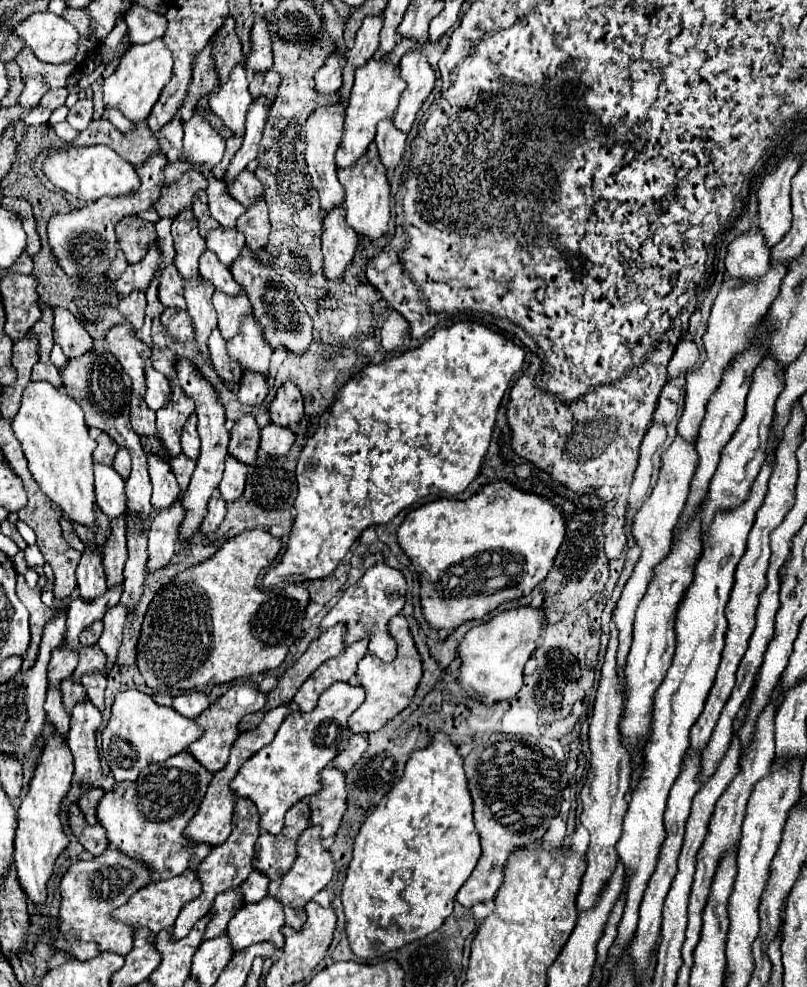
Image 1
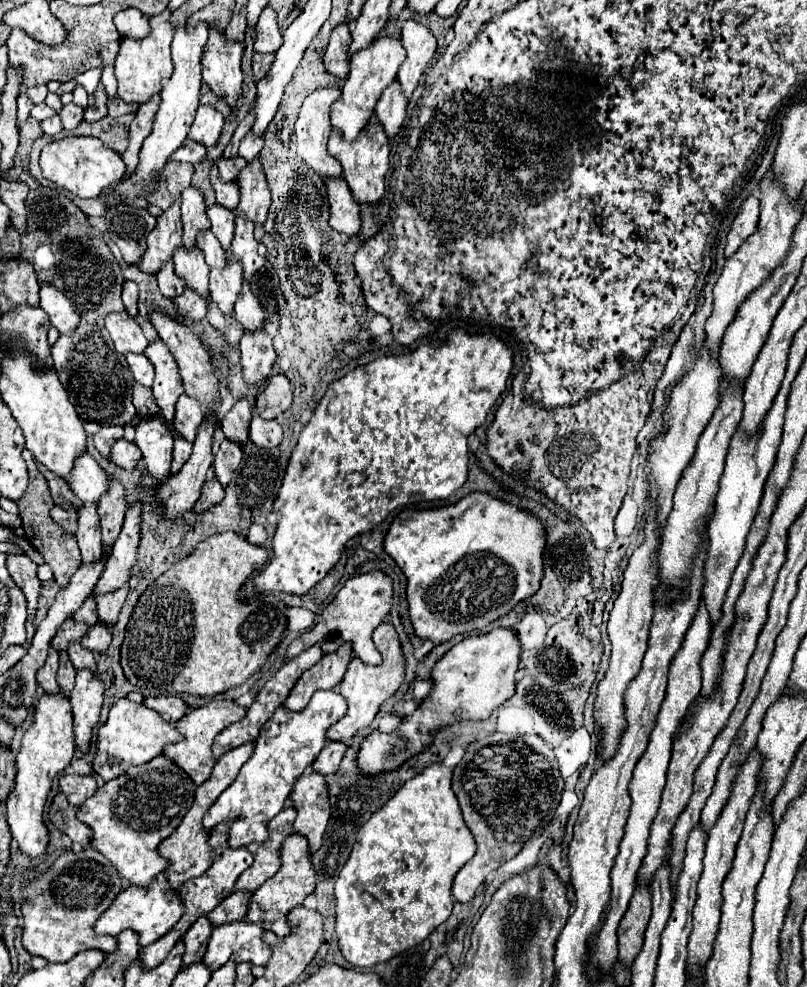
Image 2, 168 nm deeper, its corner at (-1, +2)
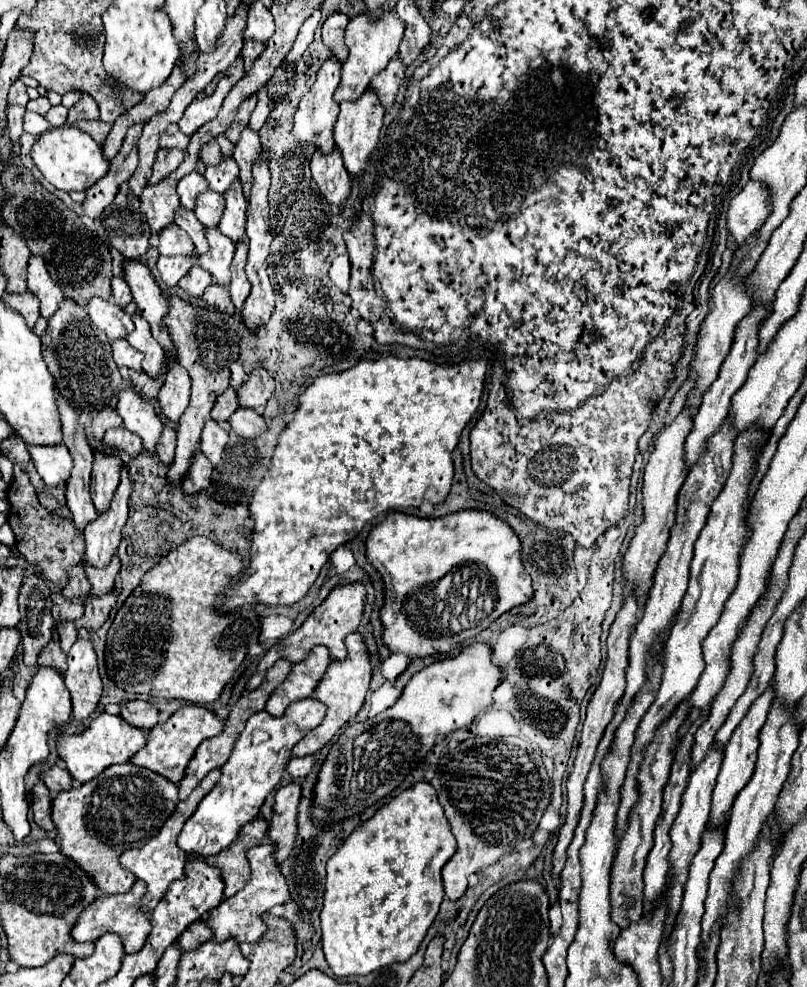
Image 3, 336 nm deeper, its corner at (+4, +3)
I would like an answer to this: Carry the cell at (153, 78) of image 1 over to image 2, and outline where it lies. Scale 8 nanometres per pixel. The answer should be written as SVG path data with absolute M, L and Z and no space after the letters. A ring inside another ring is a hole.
M165 10L159 16L153 16L151 32L143 40L123 38L119 46L119 54L115 58L115 78L119 82L119 98L133 104L145 104L151 100L155 92L161 92L163 80L171 78L173 74L173 60L171 60L171 40L173 40L173 28L169 24L169 10Z

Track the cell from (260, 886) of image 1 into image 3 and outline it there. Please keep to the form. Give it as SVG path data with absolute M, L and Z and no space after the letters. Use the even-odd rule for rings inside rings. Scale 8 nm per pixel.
M198 921L198 923L192 923L192 925L176 939L176 943L178 943L180 949L186 953L186 951L194 951L194 947L198 947L200 943L206 943L210 937L212 937L212 931L208 929L208 925L206 925L204 921Z

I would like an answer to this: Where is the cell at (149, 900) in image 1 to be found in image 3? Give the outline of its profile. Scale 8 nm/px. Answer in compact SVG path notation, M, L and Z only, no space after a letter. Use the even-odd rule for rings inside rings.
M136 881L126 895L98 895L98 899L94 899L94 903L90 903L90 907L86 907L82 915L78 915L78 921L72 927L72 939L78 943L86 943L86 941L96 941L104 933L116 933L122 939L126 955L140 951L152 929L148 915L140 911L142 895L144 895L144 883L140 881Z

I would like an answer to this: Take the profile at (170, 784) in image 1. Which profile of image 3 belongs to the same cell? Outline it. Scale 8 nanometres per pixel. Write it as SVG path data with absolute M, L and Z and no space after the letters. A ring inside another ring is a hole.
M132 763L108 767L102 775L98 775L98 779L90 779L88 783L74 785L70 791L54 795L52 823L56 827L60 853L78 863L78 867L82 867L82 871L98 883L102 893L126 893L136 879L130 871L120 867L118 857L126 849L138 849L158 835L176 805L178 789L162 775Z

